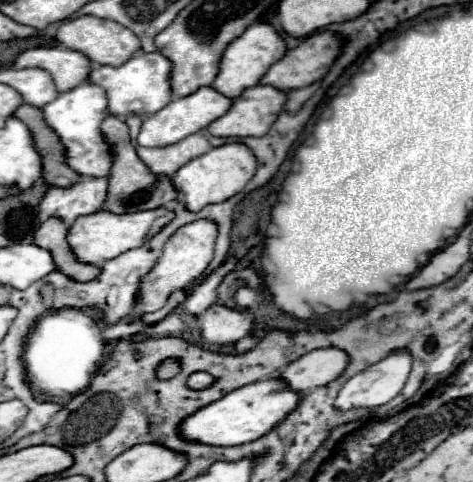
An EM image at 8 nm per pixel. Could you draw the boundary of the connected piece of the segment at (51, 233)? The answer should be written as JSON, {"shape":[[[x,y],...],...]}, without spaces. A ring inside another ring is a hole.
{"shape":[[[50,217],[36,231],[34,243],[48,249],[54,257],[56,267],[62,273],[66,273],[68,277],[72,277],[76,281],[92,281],[94,277],[100,275],[102,269],[96,265],[90,265],[90,263],[78,263],[78,259],[74,259],[74,253],[70,251],[70,245],[66,243],[68,231],[70,231],[68,223],[64,223],[58,217]]]}

